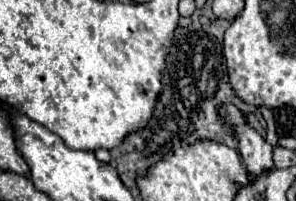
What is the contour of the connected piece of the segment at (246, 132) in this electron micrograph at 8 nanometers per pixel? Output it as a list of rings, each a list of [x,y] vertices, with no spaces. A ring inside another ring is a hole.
[[[222,105],[222,113],[228,125],[236,127],[240,139],[240,155],[250,175],[262,175],[274,169],[272,147],[246,123],[246,117],[234,105]]]

